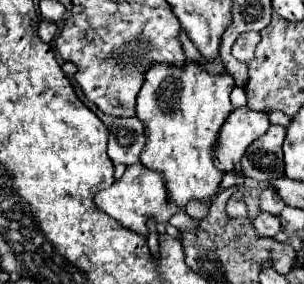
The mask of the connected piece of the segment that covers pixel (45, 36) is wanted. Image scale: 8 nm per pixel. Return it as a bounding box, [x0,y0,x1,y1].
[39,20,57,44]

